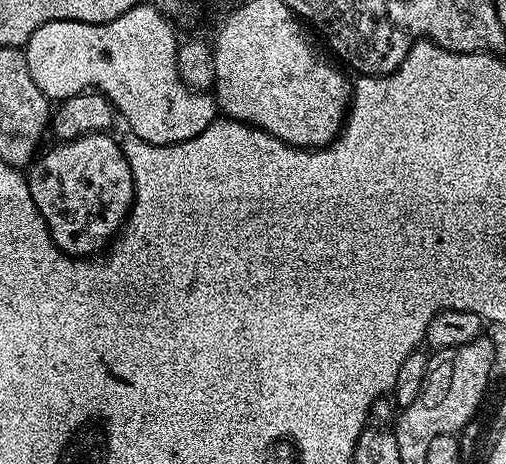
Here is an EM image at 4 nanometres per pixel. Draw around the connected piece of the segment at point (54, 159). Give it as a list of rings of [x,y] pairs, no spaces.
[[[106,131],[88,132],[56,143],[56,148],[49,149],[44,156],[42,153],[29,168],[27,185],[33,202],[42,214],[55,245],[72,258],[87,258],[98,253],[95,251],[122,229],[135,199],[133,174],[122,143],[107,135],[111,134]]]

